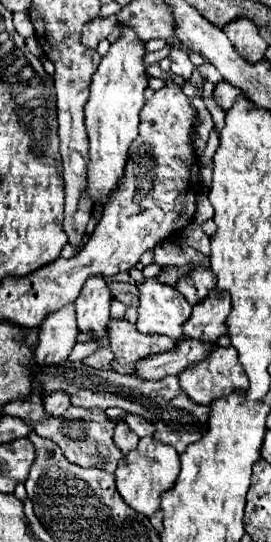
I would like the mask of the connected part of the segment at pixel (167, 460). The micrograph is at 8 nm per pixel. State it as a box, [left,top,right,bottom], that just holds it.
[114,437,180,517]

